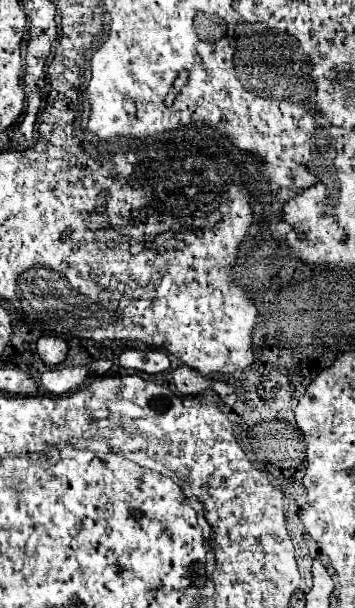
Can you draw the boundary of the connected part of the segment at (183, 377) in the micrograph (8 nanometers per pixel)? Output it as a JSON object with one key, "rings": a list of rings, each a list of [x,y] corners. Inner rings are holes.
{"rings":[[[178,366],[172,372],[172,378],[174,378],[174,384],[176,384],[178,392],[184,394],[184,396],[196,396],[202,390],[212,386],[212,378],[202,376],[200,372],[196,372],[196,370],[188,368],[188,366]]]}

